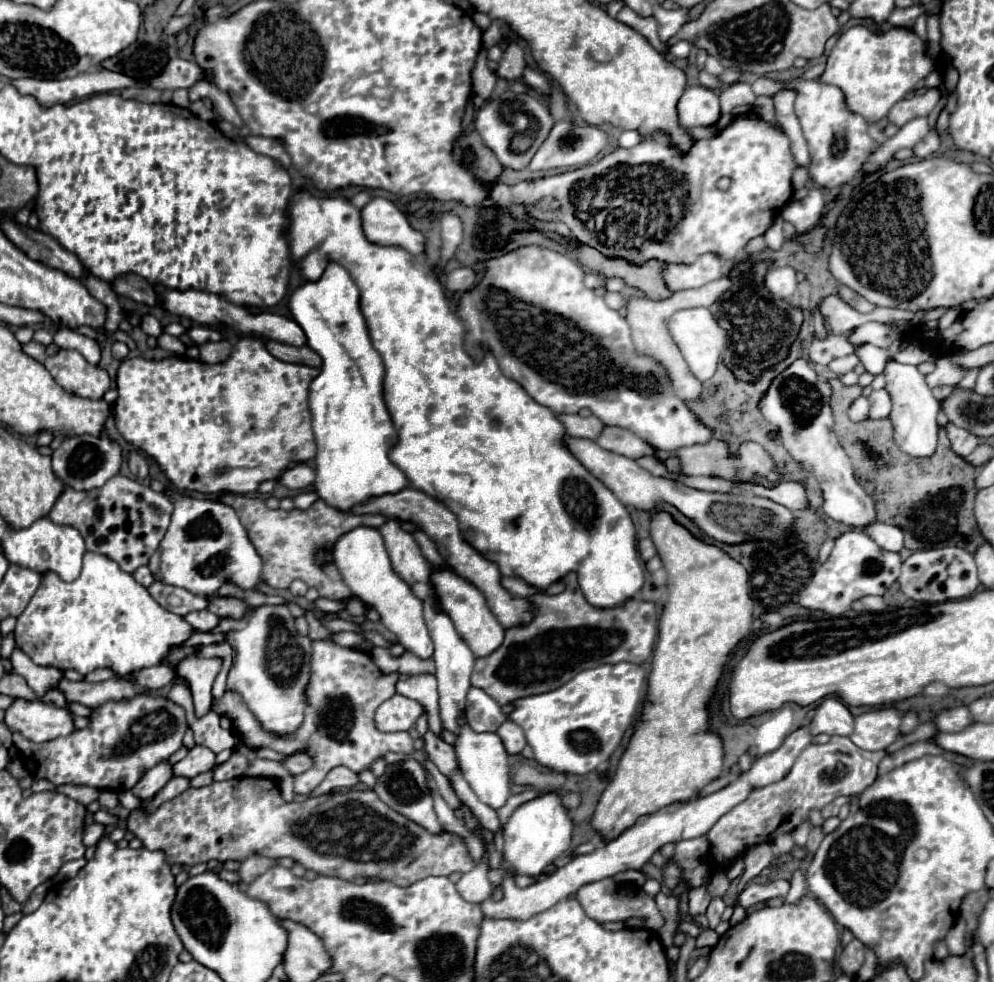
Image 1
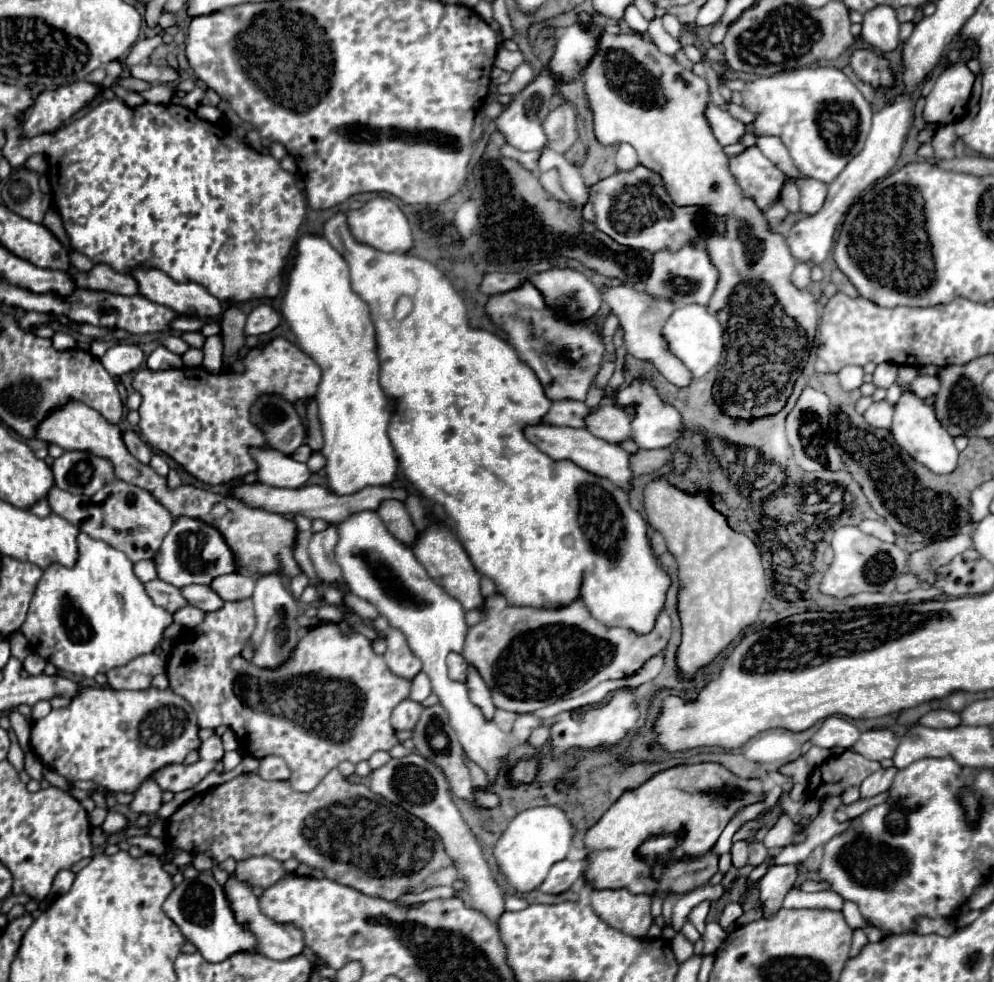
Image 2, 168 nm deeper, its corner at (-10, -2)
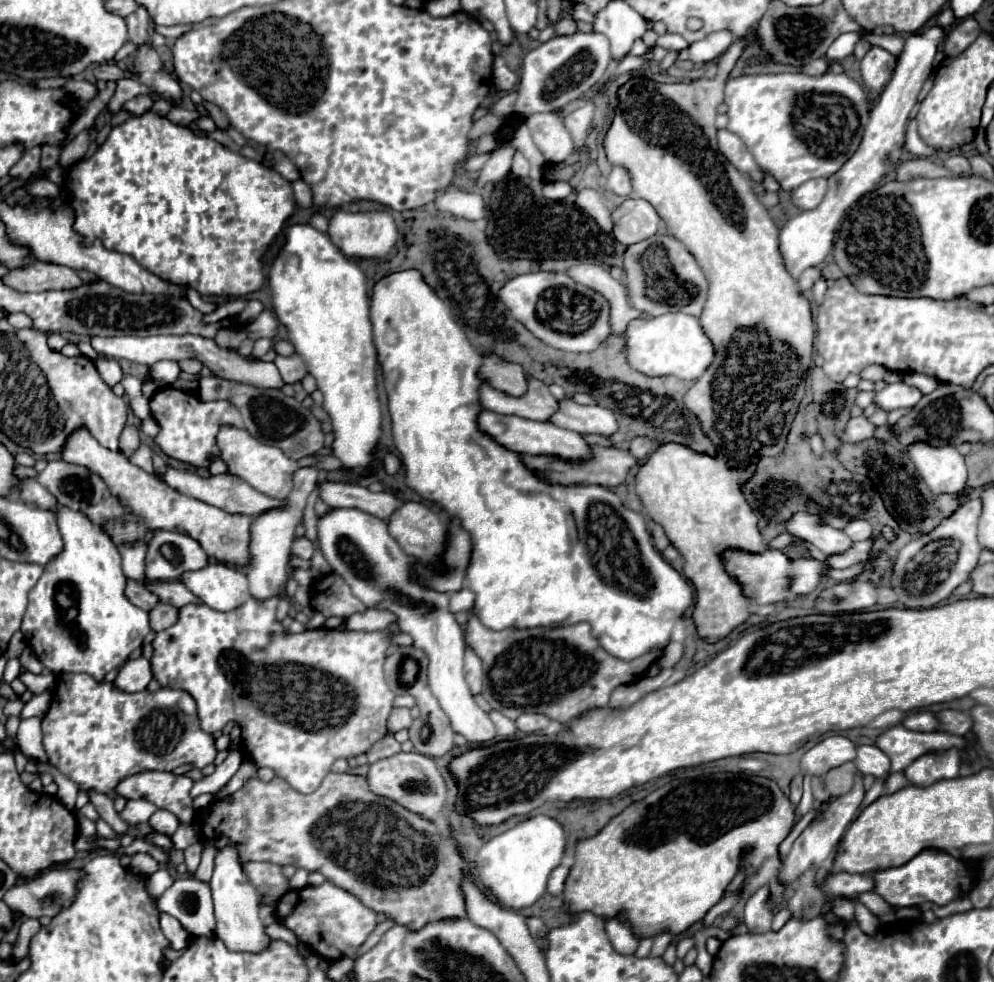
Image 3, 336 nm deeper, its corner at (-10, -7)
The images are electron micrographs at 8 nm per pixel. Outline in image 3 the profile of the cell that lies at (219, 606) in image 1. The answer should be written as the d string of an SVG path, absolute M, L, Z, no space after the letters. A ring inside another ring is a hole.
M144 582L144 586L148 586L148 590L152 590L152 594L156 594L160 598L160 602L172 604L176 608L182 608L190 602L200 604L200 598L196 598L184 584L176 584L176 582Z

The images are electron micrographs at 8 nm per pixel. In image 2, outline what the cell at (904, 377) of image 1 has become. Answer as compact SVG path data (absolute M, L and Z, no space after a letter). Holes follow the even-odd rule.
M904 391L900 395L890 431L896 439L896 443L908 451L908 455L912 455L918 463L926 465L934 473L946 475L956 469L958 449L954 447L954 439L944 429L944 425L940 425L940 421L936 421L936 411L932 409L932 403L924 401L922 397L916 397L914 393L908 393L908 391Z

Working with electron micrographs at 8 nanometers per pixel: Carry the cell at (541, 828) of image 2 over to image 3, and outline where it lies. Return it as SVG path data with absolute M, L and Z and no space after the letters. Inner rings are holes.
M532 816L518 822L514 828L488 840L476 854L476 868L480 882L498 898L504 908L522 910L532 906L544 892L550 872L564 856L564 830L548 816Z

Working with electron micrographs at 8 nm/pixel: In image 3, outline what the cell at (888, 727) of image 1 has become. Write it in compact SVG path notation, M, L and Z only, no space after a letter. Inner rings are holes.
M860 746L854 764L862 774L872 774L874 778L884 778L890 772L888 756L876 746Z

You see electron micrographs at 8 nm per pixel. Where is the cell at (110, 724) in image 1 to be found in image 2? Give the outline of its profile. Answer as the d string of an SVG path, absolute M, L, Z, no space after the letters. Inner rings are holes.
M84 687L82 693L72 699L70 707L52 709L50 715L32 723L30 747L40 757L44 767L52 767L68 781L94 781L112 793L132 793L158 769L172 763L182 763L192 749L200 747L200 739L192 705L172 689L158 691L150 687L144 691L116 691Z

